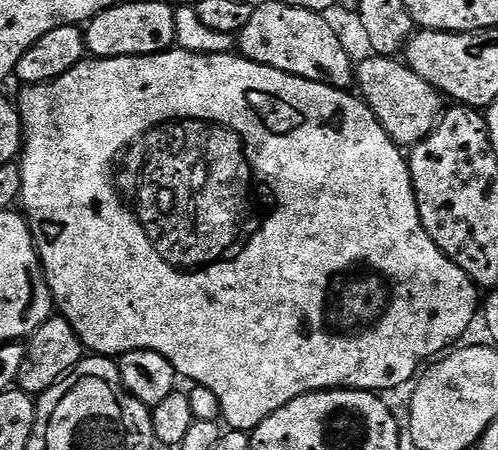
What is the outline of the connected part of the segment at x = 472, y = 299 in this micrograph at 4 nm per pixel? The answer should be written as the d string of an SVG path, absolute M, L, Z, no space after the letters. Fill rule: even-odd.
M172 50L160 52L158 56L118 56L117 58L85 58L69 74L61 74L61 78L50 80L47 84L32 84L22 89L17 107L19 118L23 122L25 139L21 145L21 165L23 173L21 182L21 208L31 226L35 239L35 248L39 252L39 260L43 263L43 277L51 291L51 298L58 315L73 326L79 335L84 349L96 356L118 358L133 350L153 350L164 356L180 377L192 380L192 385L213 390L221 402L222 419L228 429L236 432L254 432L255 427L265 418L272 416L281 406L293 402L310 392L328 392L330 388L356 388L359 392L387 394L390 388L399 388L402 384L410 385L420 371L419 364L426 365L432 358L446 353L467 331L471 323L477 320L481 308L480 289L461 270L461 266L453 263L440 250L437 242L429 238L425 226L421 222L421 214L417 210L417 198L411 181L411 166L404 149L396 144L393 138L381 126L381 122L373 114L366 100L358 95L350 96L350 91L334 88L321 82L309 82L300 76L285 74L268 64L258 64L245 57L226 52L225 54L197 54Z

